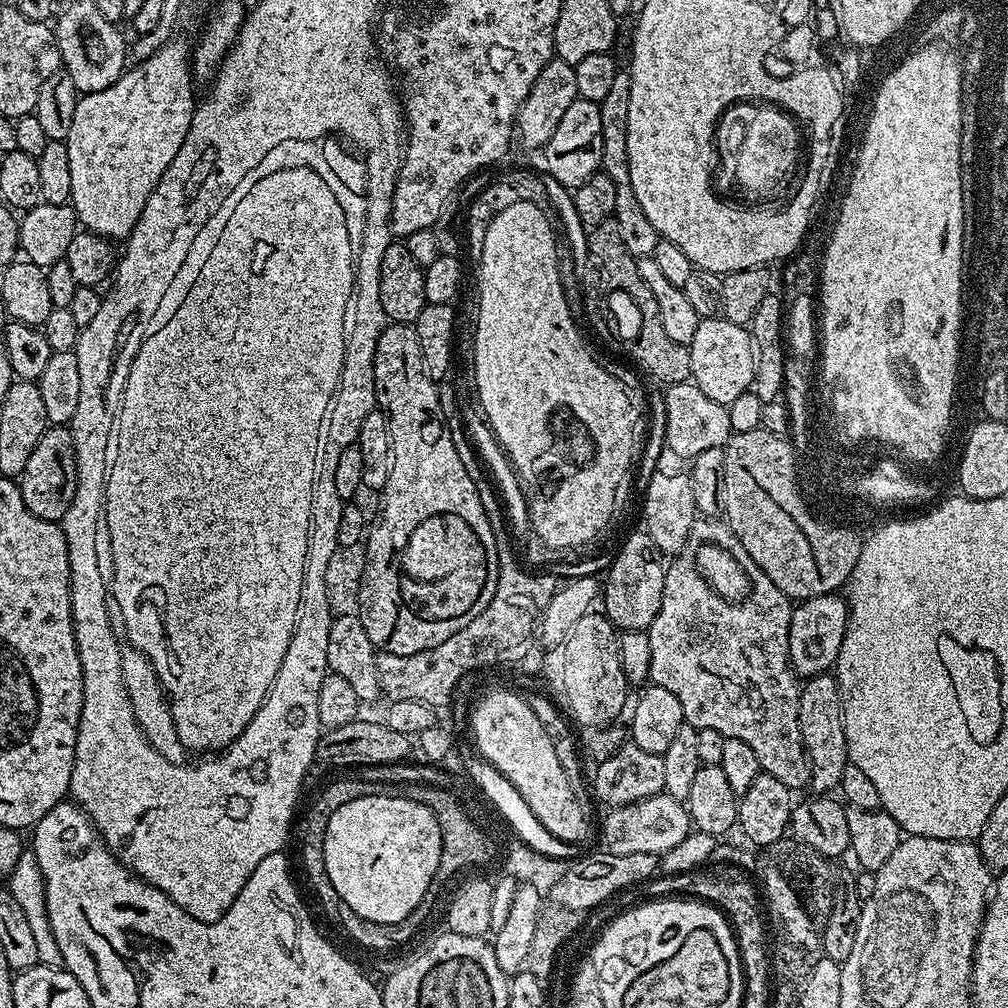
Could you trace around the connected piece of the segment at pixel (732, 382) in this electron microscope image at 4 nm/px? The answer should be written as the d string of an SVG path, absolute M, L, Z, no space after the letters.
M723 318L701 319L694 338L686 345L690 354L691 383L697 384L702 394L719 404L729 404L738 394L749 391L756 373L756 350L751 331L743 324Z

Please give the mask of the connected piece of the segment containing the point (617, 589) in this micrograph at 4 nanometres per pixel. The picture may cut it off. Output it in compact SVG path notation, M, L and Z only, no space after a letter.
M645 530L630 533L625 538L620 553L615 553L602 580L602 612L620 632L643 632L654 622L654 614L658 614L658 606L662 606L664 585L665 565L659 564L659 560L662 560L661 552Z

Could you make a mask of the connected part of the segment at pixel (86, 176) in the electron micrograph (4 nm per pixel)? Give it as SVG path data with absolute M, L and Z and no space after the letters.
M173 38L150 54L150 58L133 63L113 84L106 86L106 90L86 92L77 99L74 123L70 125L66 141L70 154L70 203L77 221L87 231L105 240L127 241L138 218L142 218L142 210L146 210L146 198L154 194L162 174L166 174L170 162L174 162L174 154L178 154L182 142L186 142L198 103L197 97L192 97L192 80L189 41L187 44Z

